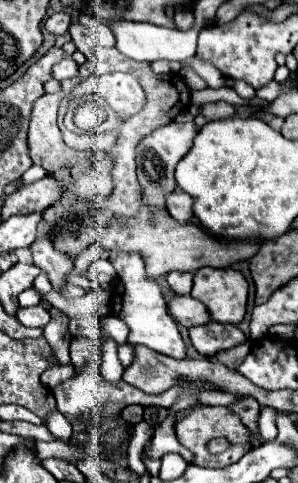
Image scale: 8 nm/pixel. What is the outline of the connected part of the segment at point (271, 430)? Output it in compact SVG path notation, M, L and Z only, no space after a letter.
M263 408L261 410L261 418L259 418L259 438L261 442L273 442L277 438L277 426L275 426L275 416L277 412L273 408Z

